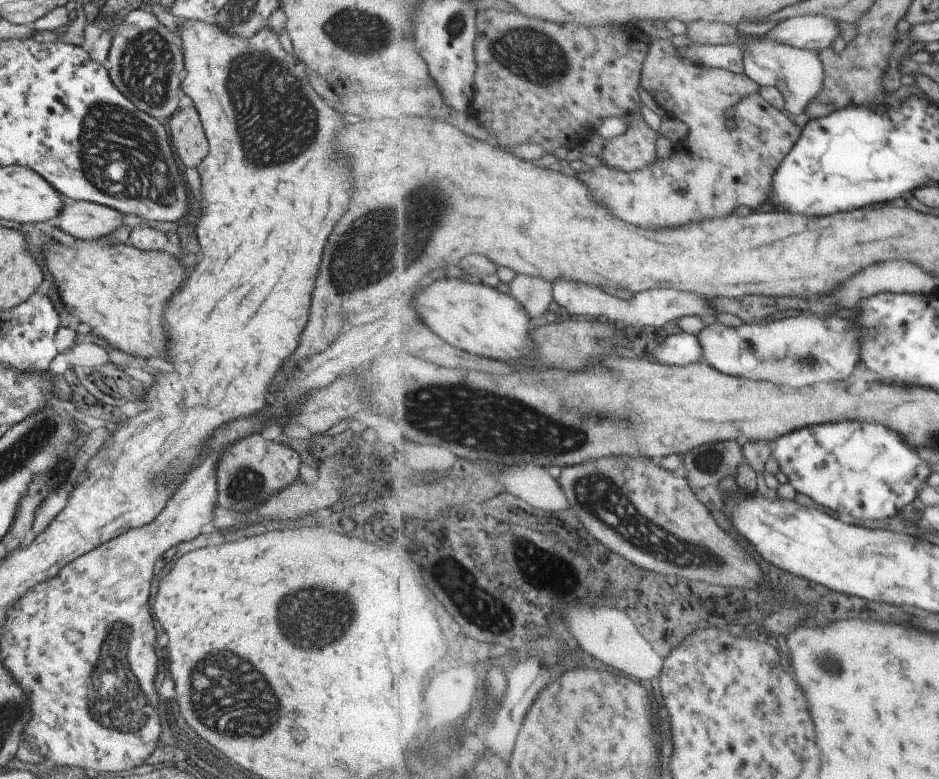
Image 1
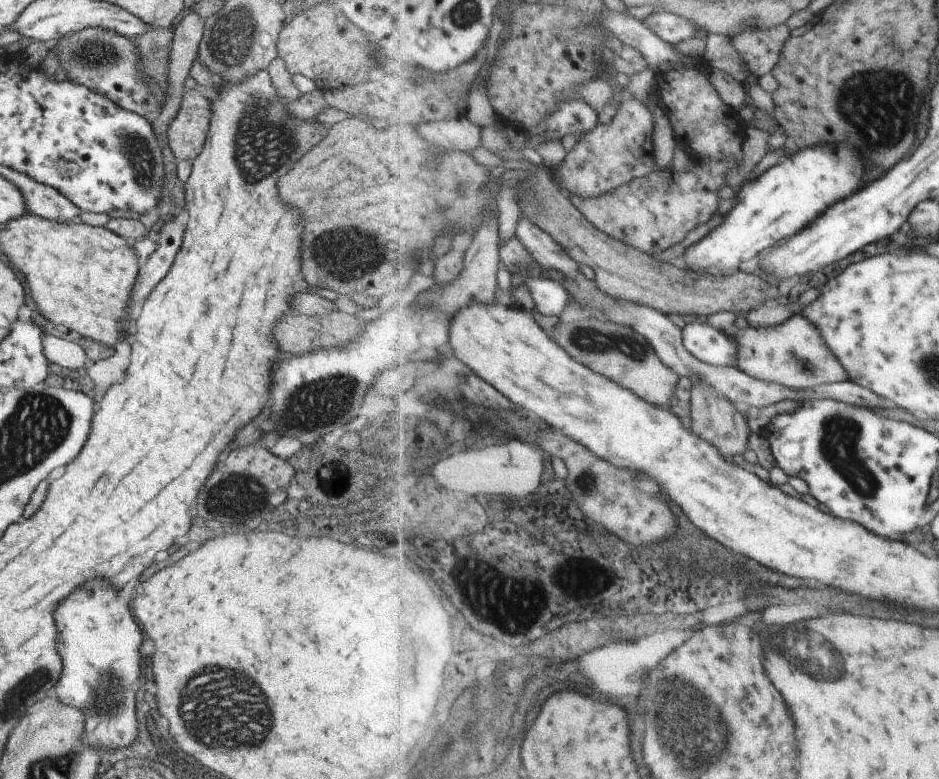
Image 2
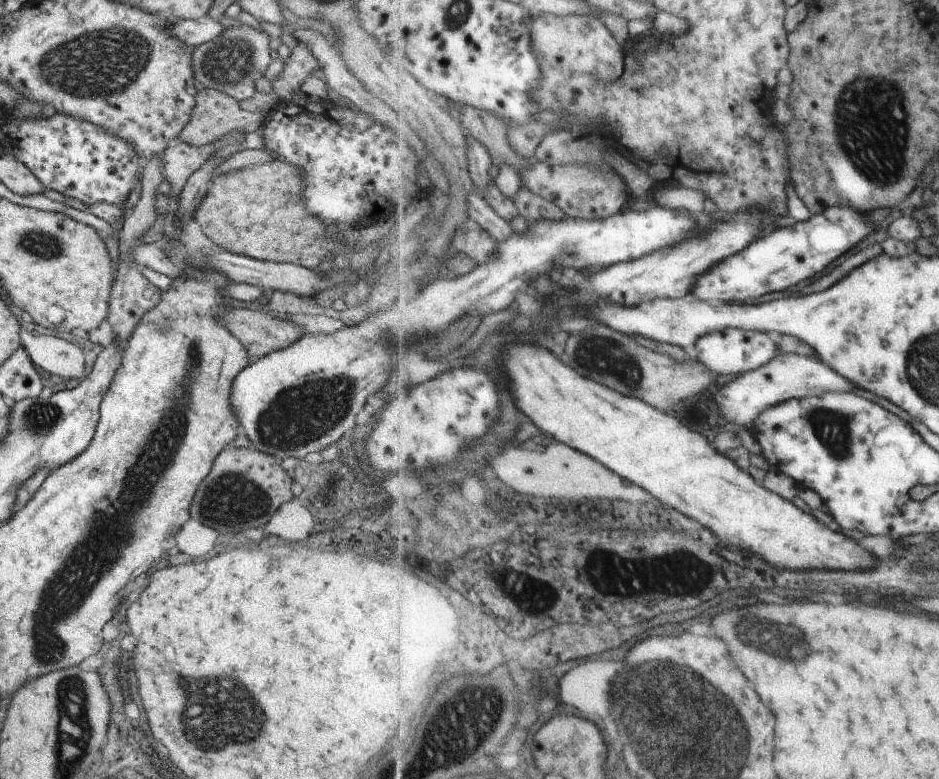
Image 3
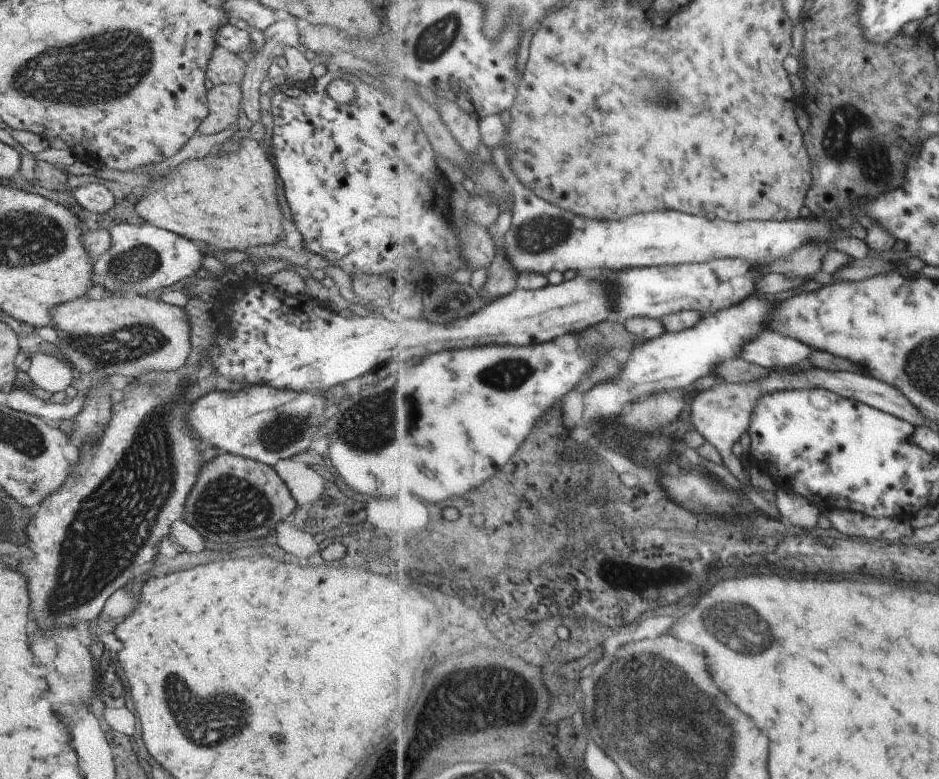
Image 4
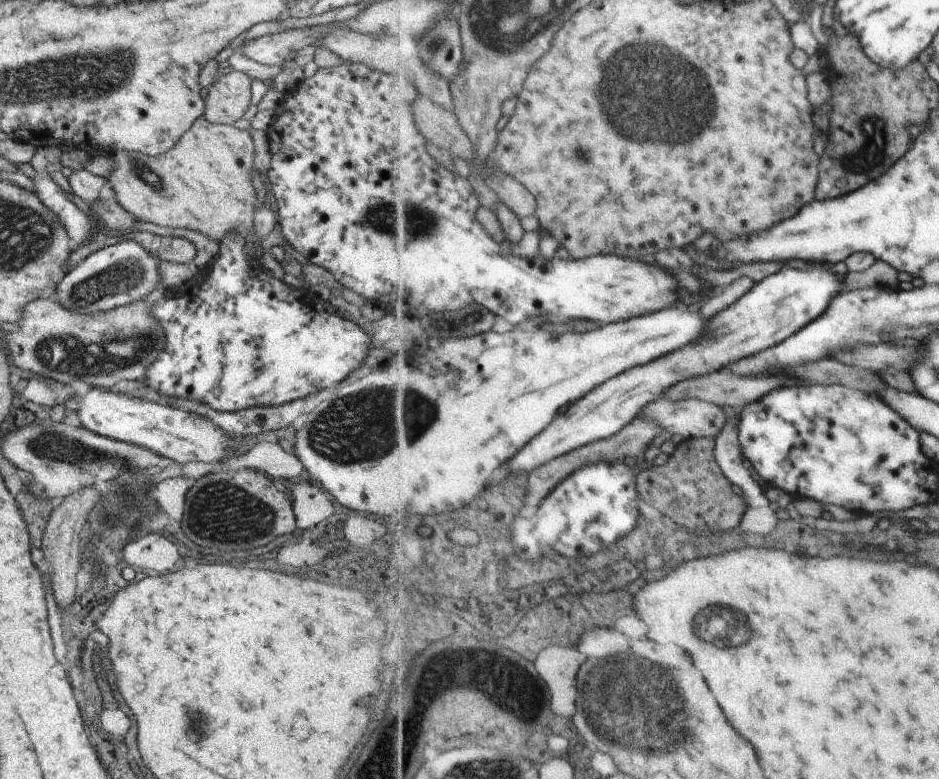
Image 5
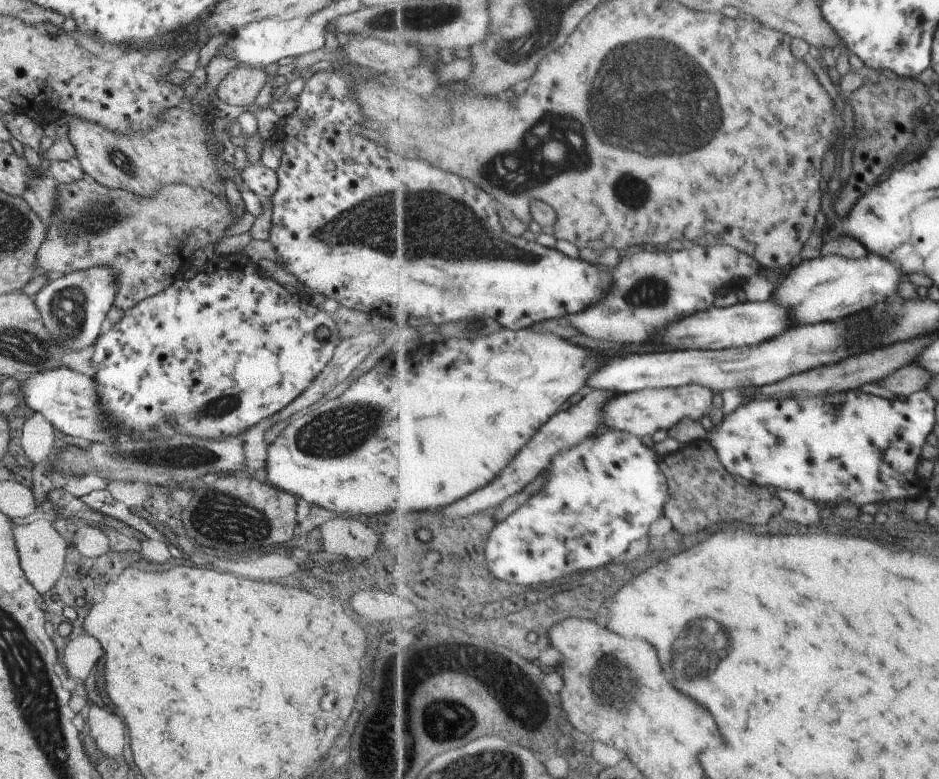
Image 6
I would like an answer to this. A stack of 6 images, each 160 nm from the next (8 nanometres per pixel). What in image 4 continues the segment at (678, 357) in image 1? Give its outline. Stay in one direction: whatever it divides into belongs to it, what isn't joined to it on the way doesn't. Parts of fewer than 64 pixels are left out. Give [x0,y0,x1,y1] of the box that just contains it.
[741,332,813,366]

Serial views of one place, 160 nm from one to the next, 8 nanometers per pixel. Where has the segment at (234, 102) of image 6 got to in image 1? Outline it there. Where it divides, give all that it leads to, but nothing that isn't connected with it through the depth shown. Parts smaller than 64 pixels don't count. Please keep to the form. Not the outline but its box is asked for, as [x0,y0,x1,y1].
[167,106,208,168]

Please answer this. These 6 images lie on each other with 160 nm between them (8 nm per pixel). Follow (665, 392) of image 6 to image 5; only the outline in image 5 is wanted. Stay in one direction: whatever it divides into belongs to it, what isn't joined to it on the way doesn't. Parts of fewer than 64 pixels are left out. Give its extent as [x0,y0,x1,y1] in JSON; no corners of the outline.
[641,395,727,439]

